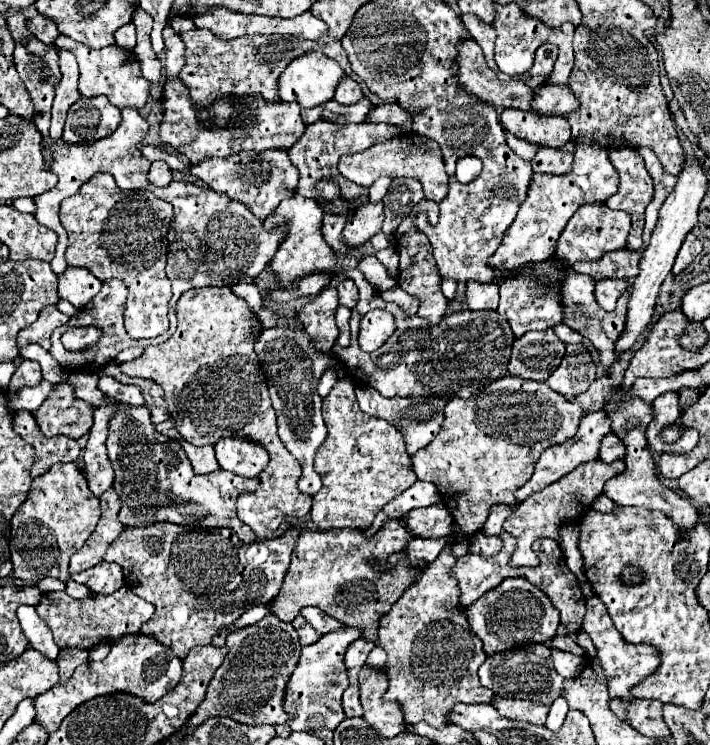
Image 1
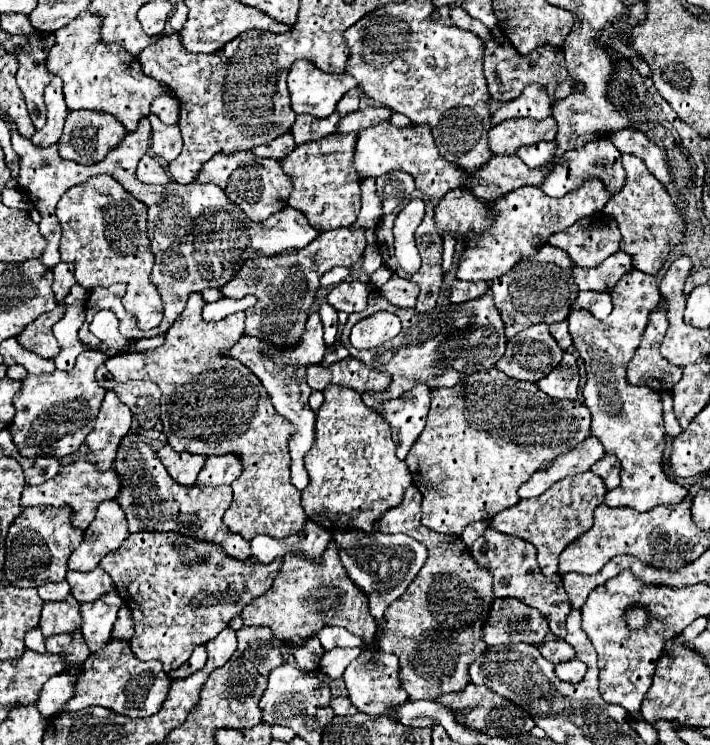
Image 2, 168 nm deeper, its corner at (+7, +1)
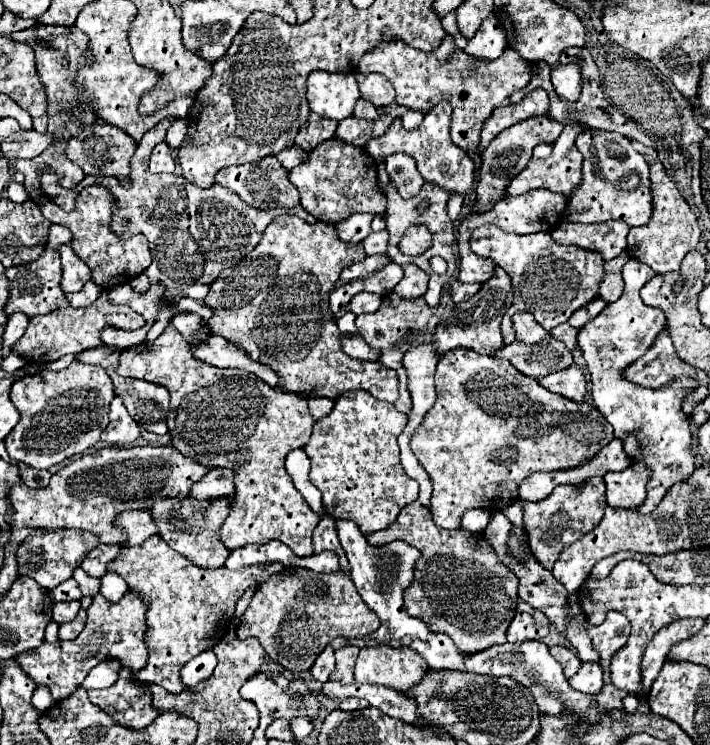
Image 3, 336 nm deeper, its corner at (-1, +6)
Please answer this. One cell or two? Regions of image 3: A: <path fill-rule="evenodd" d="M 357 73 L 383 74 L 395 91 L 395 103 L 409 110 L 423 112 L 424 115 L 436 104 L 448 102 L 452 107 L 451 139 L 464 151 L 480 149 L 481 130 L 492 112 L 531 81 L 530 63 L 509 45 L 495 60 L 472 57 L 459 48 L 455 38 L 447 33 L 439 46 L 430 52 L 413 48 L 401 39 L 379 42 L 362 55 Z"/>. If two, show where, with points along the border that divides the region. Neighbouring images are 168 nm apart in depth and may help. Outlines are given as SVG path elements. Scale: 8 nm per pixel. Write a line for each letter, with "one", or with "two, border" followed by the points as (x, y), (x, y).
A: one

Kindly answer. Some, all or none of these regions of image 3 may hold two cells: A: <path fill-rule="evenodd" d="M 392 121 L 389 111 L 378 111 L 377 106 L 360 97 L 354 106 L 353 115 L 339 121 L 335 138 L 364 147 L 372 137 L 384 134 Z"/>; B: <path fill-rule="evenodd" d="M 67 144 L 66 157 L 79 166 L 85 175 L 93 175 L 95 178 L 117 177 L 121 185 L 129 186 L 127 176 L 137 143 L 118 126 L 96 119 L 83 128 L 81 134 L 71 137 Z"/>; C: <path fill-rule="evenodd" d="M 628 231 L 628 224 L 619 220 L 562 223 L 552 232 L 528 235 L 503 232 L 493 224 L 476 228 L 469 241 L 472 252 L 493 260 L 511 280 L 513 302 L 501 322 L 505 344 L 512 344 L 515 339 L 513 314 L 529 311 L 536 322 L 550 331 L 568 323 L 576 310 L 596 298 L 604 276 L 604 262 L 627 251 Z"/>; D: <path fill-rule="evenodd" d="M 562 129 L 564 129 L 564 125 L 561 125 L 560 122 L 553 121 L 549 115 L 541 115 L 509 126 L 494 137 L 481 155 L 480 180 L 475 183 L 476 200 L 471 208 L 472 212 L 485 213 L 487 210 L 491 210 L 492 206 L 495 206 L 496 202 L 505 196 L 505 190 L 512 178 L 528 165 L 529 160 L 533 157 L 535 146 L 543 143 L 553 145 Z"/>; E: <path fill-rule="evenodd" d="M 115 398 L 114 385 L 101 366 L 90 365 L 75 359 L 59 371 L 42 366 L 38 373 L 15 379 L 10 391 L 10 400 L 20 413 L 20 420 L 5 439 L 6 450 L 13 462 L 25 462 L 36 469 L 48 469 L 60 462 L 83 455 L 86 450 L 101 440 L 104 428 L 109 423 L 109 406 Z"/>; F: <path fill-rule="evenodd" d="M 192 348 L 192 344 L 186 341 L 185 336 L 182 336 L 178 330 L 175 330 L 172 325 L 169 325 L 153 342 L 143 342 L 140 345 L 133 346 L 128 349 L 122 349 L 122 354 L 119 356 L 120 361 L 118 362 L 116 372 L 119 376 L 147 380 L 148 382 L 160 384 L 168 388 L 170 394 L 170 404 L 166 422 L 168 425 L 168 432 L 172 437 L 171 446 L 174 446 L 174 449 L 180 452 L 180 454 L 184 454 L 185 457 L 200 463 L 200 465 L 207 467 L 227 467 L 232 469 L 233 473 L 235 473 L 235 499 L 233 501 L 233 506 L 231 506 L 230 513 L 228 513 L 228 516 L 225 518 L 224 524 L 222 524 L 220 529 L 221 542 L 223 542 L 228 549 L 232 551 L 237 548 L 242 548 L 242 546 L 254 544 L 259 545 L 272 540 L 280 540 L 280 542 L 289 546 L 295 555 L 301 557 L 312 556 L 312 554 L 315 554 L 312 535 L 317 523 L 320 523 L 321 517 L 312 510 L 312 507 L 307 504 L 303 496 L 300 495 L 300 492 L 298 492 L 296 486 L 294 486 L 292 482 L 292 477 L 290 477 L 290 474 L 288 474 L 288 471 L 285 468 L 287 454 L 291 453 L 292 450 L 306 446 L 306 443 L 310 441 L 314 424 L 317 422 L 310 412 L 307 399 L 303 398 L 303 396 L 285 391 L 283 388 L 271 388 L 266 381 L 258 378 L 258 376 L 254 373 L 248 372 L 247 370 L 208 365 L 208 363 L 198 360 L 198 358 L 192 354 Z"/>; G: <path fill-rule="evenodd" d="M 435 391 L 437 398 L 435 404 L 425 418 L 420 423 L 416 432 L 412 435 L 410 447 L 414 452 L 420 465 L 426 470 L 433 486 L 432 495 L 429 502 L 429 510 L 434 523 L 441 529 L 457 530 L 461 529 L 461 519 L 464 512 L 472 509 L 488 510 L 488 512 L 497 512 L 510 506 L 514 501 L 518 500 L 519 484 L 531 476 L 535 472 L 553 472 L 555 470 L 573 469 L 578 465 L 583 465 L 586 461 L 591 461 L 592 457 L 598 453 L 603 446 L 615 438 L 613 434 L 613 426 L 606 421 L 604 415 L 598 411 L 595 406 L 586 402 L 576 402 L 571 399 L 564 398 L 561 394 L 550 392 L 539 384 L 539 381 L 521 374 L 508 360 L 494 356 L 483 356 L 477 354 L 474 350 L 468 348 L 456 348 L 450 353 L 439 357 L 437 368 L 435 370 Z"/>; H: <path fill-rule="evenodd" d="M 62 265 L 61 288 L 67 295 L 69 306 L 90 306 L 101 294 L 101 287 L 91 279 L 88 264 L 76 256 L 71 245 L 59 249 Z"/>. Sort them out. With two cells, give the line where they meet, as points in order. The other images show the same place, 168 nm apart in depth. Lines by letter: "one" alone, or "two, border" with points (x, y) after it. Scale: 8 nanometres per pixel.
A: two, border (379, 111), (374, 118), (362, 118), (352, 115)
B: one
C: two, border (551, 232), (551, 237), (558, 243), (575, 244), (591, 249), (605, 260)
D: one
E: one
F: one
G: one
H: two, border (90, 278), (78, 291), (71, 291), (66, 294)

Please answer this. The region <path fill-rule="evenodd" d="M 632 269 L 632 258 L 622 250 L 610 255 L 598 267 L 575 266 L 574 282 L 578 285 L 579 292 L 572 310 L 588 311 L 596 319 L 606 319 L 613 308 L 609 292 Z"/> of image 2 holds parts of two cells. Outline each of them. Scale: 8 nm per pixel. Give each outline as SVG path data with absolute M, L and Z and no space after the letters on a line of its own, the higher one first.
M619 250L598 267L585 268L575 266L573 269L574 282L579 290L595 291L597 294L609 293L618 280L632 271L632 258Z
M579 290L572 310L588 311L596 319L604 320L610 315L613 305L609 293L597 294L595 291Z

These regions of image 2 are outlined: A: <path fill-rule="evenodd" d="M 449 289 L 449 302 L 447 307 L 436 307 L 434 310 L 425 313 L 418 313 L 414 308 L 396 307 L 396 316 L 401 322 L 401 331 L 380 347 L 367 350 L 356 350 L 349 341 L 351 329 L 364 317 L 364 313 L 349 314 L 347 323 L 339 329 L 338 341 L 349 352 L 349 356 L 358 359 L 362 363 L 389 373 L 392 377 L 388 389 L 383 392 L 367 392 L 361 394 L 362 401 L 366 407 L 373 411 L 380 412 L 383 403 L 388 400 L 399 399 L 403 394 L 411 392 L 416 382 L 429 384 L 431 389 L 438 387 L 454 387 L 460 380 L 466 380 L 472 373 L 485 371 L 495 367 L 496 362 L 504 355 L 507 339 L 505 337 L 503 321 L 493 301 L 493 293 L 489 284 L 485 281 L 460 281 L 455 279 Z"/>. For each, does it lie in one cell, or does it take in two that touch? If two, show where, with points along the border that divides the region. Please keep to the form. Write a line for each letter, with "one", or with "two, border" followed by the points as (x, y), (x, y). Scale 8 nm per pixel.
A: two, border (488, 287), (476, 298), (457, 304), (450, 304)

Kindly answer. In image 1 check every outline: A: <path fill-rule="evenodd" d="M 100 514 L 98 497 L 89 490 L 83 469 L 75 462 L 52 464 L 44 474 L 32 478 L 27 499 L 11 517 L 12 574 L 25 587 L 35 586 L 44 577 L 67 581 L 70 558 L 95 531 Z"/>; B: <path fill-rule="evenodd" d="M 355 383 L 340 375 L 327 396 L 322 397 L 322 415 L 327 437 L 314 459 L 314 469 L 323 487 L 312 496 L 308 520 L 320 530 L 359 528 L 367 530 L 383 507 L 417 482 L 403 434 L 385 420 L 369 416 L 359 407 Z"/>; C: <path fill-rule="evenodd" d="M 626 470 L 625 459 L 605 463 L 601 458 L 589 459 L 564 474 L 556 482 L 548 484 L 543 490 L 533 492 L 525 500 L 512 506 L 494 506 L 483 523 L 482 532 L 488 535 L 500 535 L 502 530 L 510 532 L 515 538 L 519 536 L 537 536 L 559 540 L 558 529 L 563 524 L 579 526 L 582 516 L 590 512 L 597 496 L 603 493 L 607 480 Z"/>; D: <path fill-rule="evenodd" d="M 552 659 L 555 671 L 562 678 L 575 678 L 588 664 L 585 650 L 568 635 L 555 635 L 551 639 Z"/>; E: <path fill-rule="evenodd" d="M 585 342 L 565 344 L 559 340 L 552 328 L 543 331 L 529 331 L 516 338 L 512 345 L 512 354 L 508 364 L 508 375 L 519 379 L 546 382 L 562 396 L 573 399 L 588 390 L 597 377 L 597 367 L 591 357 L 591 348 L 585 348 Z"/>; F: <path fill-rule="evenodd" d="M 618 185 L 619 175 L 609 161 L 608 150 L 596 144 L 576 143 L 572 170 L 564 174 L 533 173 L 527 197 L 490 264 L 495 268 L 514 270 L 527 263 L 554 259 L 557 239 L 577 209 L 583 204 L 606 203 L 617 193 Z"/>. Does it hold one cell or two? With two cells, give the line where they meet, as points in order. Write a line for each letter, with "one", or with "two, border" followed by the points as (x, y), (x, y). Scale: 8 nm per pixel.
A: one
B: one
C: two, border (518, 504), (502, 522), (502, 529)
D: two, border (551, 647), (557, 647), (584, 656)
E: two, border (566, 344), (557, 367), (546, 381)
F: one

